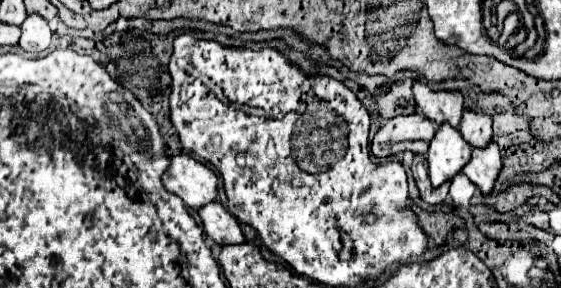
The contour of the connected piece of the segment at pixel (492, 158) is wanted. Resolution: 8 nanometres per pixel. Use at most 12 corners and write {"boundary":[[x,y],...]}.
{"boundary":[[495,142],[473,148],[463,174],[483,194],[493,190],[501,170]]}

